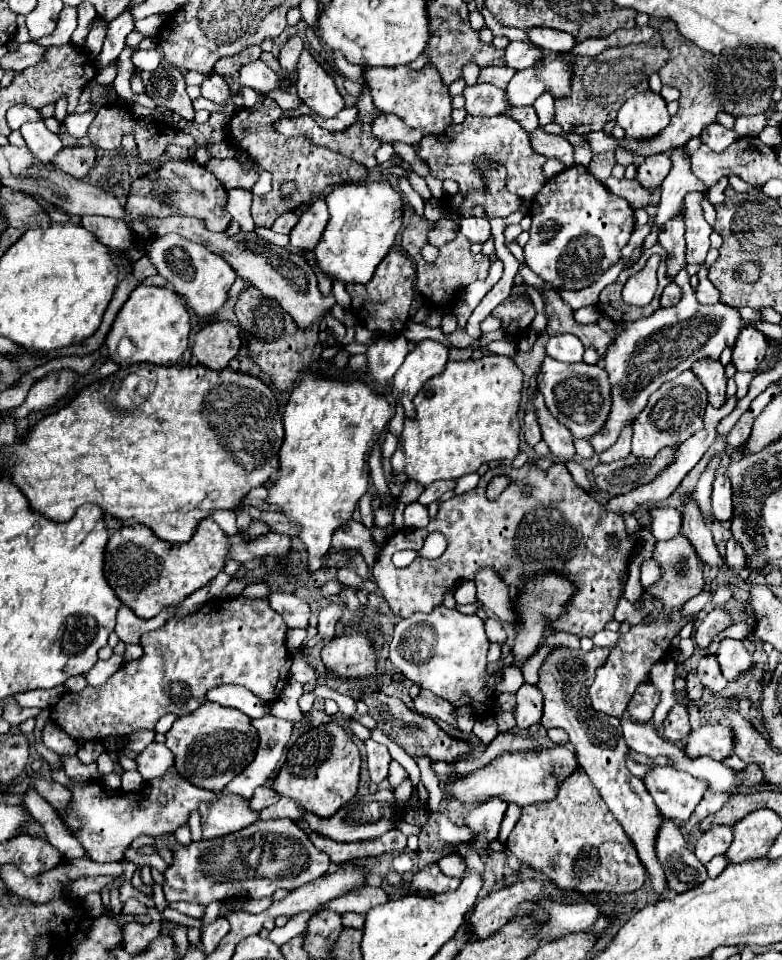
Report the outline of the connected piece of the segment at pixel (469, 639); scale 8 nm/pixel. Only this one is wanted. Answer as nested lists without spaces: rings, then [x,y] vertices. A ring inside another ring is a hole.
[[[439,605],[431,613],[413,613],[413,617],[401,619],[395,625],[389,659],[413,683],[447,699],[453,707],[471,705],[475,713],[481,715],[485,711],[491,713],[499,693],[515,693],[524,683],[520,668],[511,666],[504,669],[502,681],[497,681],[497,693],[489,693],[491,685],[485,675],[487,647],[489,639],[477,615],[463,615],[457,609]]]

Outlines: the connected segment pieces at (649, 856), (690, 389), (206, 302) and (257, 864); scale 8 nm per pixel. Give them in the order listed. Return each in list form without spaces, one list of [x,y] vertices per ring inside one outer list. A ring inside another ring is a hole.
[[[593,647],[591,651],[555,649],[545,659],[545,663],[539,669],[539,683],[537,683],[537,687],[541,689],[541,695],[543,695],[541,725],[545,729],[561,727],[567,731],[569,743],[575,749],[579,767],[589,775],[593,787],[599,791],[599,795],[607,803],[609,811],[621,823],[627,837],[635,843],[639,859],[651,877],[653,891],[657,895],[661,895],[665,891],[665,875],[663,875],[661,865],[655,859],[653,841],[657,837],[657,829],[659,829],[663,817],[661,817],[657,805],[653,803],[651,795],[647,793],[643,781],[639,777],[631,775],[625,765],[623,755],[629,751],[629,747],[625,745],[625,739],[621,733],[621,721],[617,717],[599,715],[589,705],[589,695],[587,695],[589,687],[595,679],[595,671],[601,665],[605,665],[607,655],[609,655],[609,649],[603,649],[603,647]]]
[[[685,371],[673,381],[661,385],[649,397],[649,403],[643,409],[643,413],[637,415],[635,421],[631,423],[633,425],[631,455],[641,459],[651,459],[661,449],[687,441],[693,433],[697,433],[697,429],[701,429],[705,407],[707,407],[707,391],[691,371]]]
[[[177,235],[157,237],[155,241],[147,243],[145,249],[147,249],[147,255],[151,257],[153,265],[157,267],[159,275],[165,277],[173,285],[173,289],[183,295],[187,307],[195,315],[209,317],[223,307],[223,303],[229,297],[229,289],[237,279],[237,275],[225,263],[223,257],[217,257],[215,253],[205,249],[203,245],[185,241],[183,237],[177,237]]]
[[[273,819],[273,821],[257,821],[237,833],[209,839],[209,841],[193,841],[189,845],[179,843],[175,837],[161,837],[161,841],[155,841],[161,849],[171,849],[173,863],[163,873],[165,885],[163,893],[167,901],[189,901],[197,905],[209,905],[213,901],[227,901],[233,897],[269,897],[275,889],[297,889],[301,885],[307,885],[309,881],[315,881],[317,877],[325,875],[331,867],[331,861],[325,853],[317,851],[305,831],[291,819]]]

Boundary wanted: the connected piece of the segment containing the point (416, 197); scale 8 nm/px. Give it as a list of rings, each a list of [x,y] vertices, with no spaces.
[[[398,178],[398,189],[403,194],[407,203],[415,210],[419,215],[424,217],[424,201],[421,196],[412,188],[409,181],[406,178]]]

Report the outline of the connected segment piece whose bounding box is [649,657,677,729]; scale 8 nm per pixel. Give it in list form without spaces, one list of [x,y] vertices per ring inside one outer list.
[[[667,657],[665,661],[659,661],[651,669],[651,677],[649,679],[657,685],[657,689],[661,689],[661,703],[657,705],[657,709],[653,713],[653,725],[655,725],[655,729],[661,727],[667,711],[675,705],[675,697],[673,697],[675,671],[677,671],[677,663],[671,657]]]

